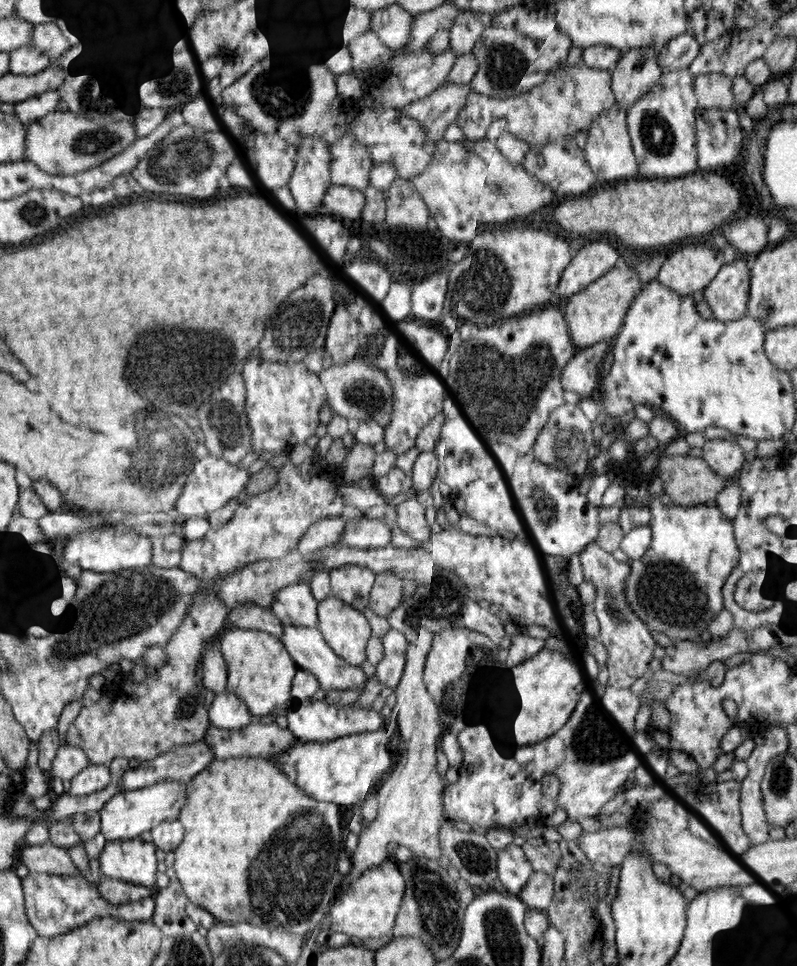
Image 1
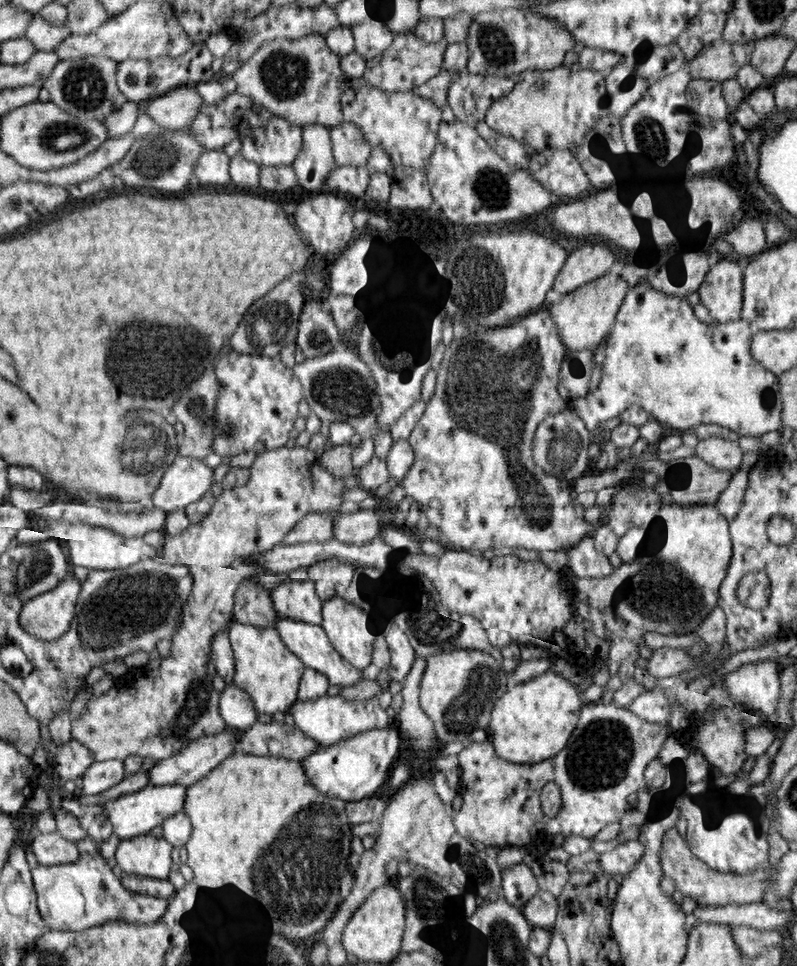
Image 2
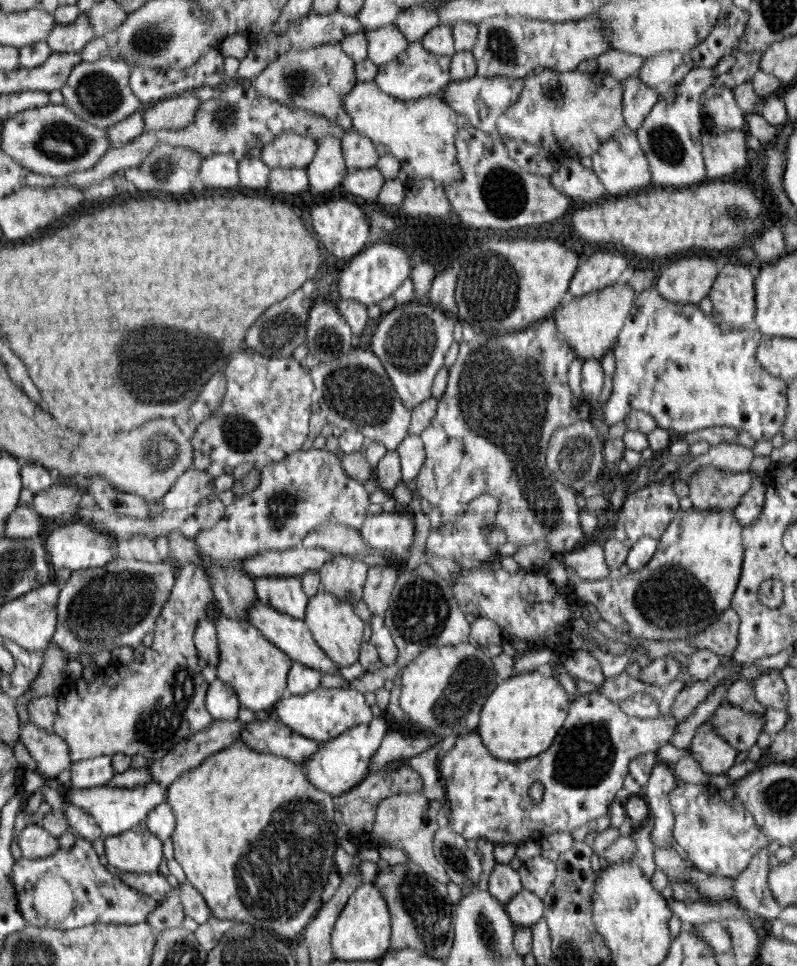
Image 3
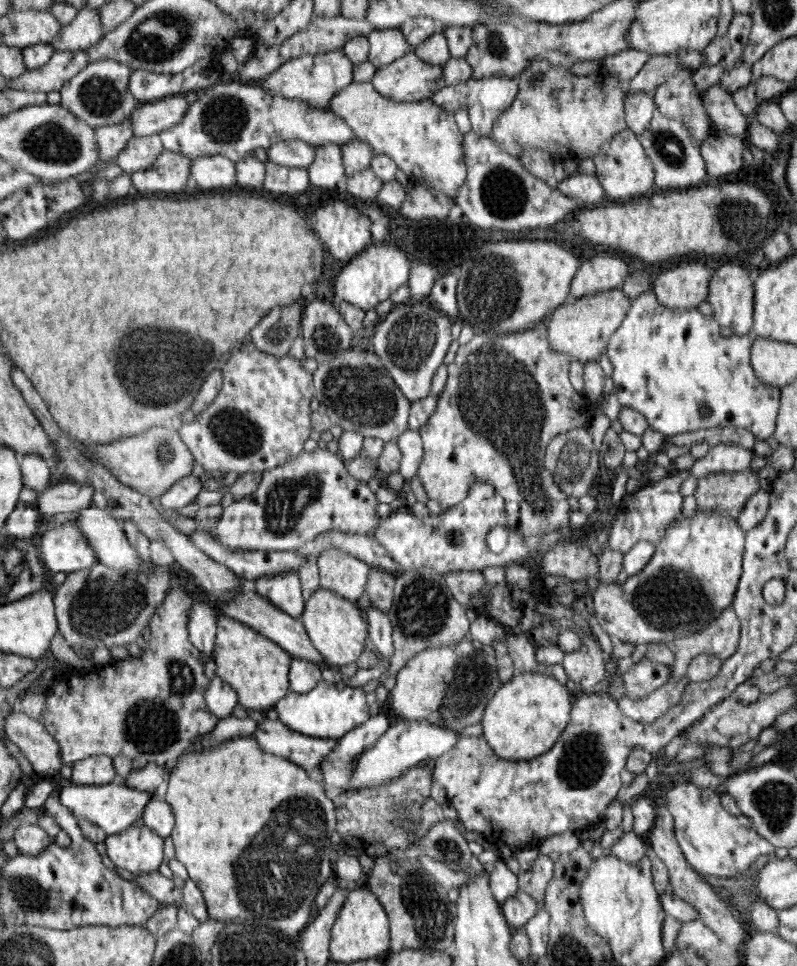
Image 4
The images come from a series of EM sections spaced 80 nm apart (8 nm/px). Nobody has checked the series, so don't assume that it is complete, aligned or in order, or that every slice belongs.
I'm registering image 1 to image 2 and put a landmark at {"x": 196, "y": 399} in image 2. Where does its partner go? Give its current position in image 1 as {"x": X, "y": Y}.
{"x": 217, "y": 405}

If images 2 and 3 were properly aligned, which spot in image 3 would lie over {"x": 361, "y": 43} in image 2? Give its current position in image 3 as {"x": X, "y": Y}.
{"x": 374, "y": 46}

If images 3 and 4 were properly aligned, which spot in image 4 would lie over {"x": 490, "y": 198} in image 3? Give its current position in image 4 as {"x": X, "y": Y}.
{"x": 490, "y": 198}

